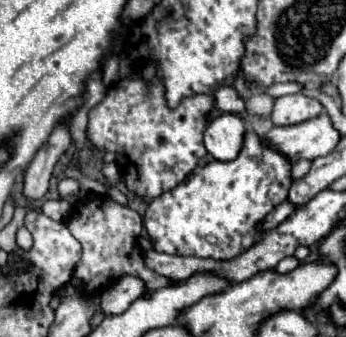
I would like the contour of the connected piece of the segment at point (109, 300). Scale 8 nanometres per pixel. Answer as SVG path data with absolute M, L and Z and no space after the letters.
M134 276L118 278L102 292L102 312L122 314L142 294L144 294L142 278L134 278Z

